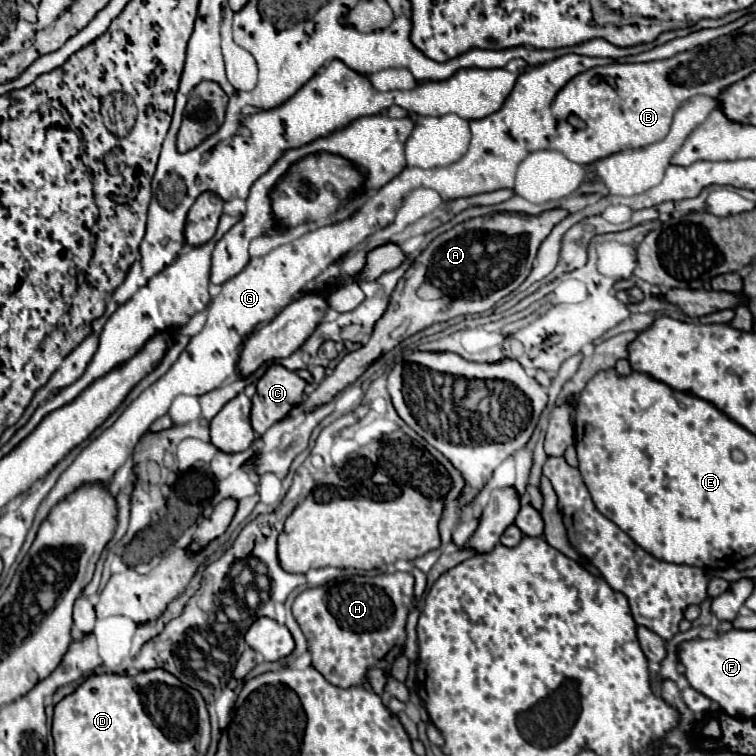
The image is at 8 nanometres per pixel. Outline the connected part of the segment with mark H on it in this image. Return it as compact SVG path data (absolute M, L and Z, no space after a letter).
M407 572L395 574L377 574L377 576L351 576L339 578L327 586L307 588L293 602L293 616L299 622L309 652L313 656L313 666L335 686L351 688L367 682L367 670L381 668L383 672L391 670L393 660L403 652L407 632L407 614L413 606L413 576Z

